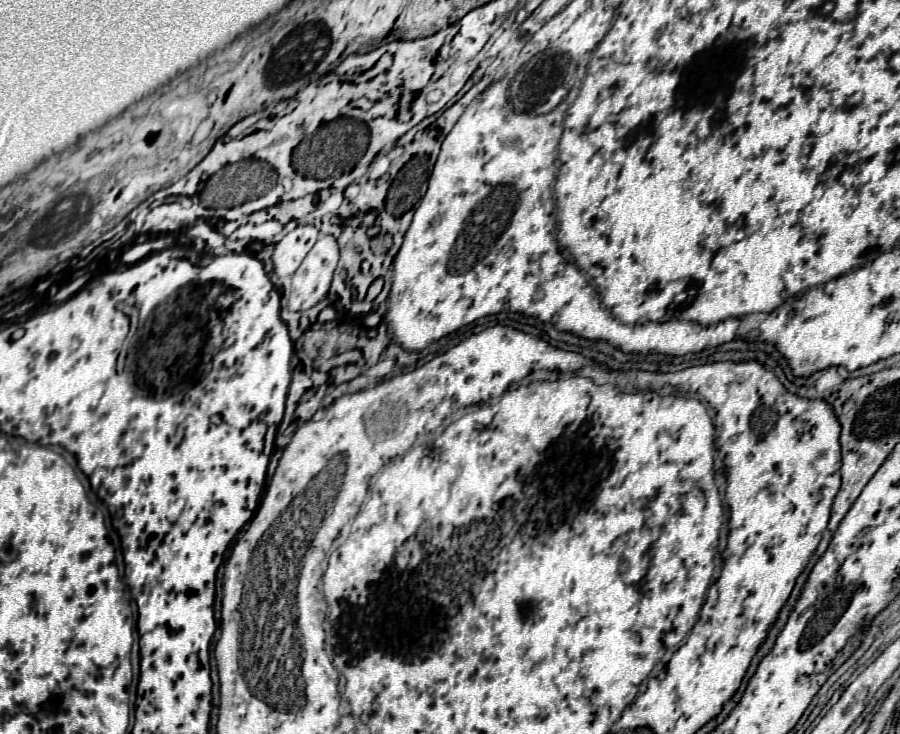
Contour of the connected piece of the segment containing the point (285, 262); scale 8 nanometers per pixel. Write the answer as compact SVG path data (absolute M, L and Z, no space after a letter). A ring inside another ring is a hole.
M298 226L296 230L288 232L272 254L274 272L280 278L292 276L316 240L318 240L318 230L314 226Z

